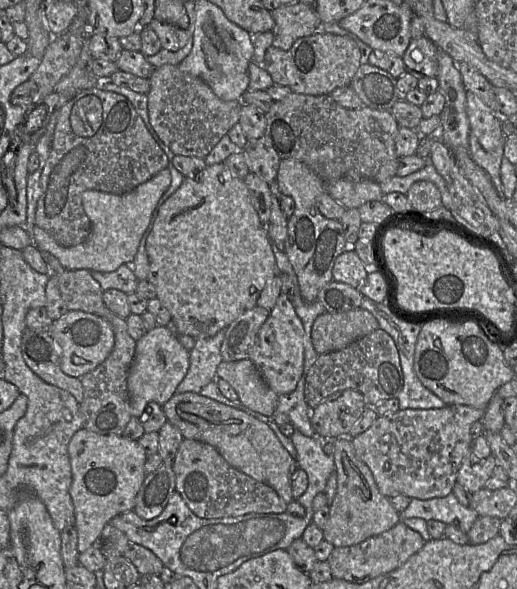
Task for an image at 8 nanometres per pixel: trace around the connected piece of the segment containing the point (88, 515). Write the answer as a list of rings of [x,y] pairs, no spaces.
[[[85,428],[78,430],[70,439],[68,455],[77,549],[82,553],[99,544],[104,528],[114,517],[134,509],[136,496],[146,477],[144,466],[147,455],[138,441],[123,435],[101,435]]]

